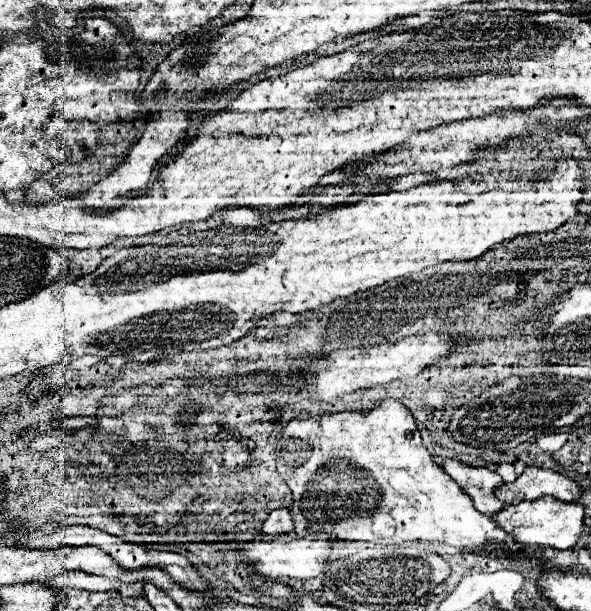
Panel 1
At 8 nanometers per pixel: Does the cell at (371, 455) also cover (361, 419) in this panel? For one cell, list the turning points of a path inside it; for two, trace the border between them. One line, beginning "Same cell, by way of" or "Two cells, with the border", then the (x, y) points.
Same cell, by way of (361, 439)

